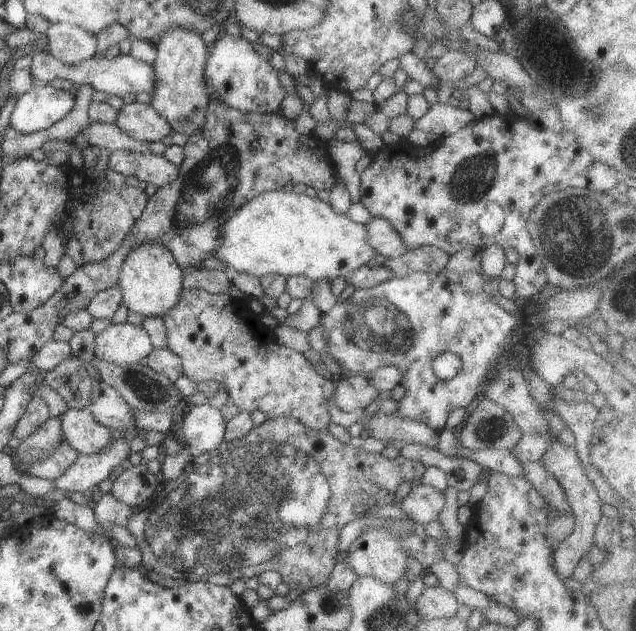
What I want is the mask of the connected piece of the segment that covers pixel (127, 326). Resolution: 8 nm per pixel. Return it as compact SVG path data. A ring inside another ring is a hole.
M128 321L112 323L94 338L94 356L116 365L138 363L153 349L147 330Z

